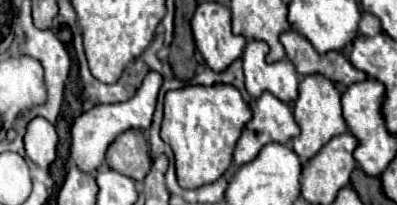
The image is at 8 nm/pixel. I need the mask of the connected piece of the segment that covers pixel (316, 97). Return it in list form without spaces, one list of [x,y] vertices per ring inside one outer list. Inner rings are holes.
[[[310,74],[310,76],[304,76],[300,80],[298,92],[300,92],[300,96],[294,104],[294,118],[300,126],[300,134],[292,140],[292,148],[300,156],[302,162],[308,162],[334,136],[344,134],[348,130],[348,126],[346,126],[346,120],[342,116],[342,106],[340,106],[340,96],[342,94],[340,94],[336,82],[332,82],[330,78],[326,78],[322,74]]]

